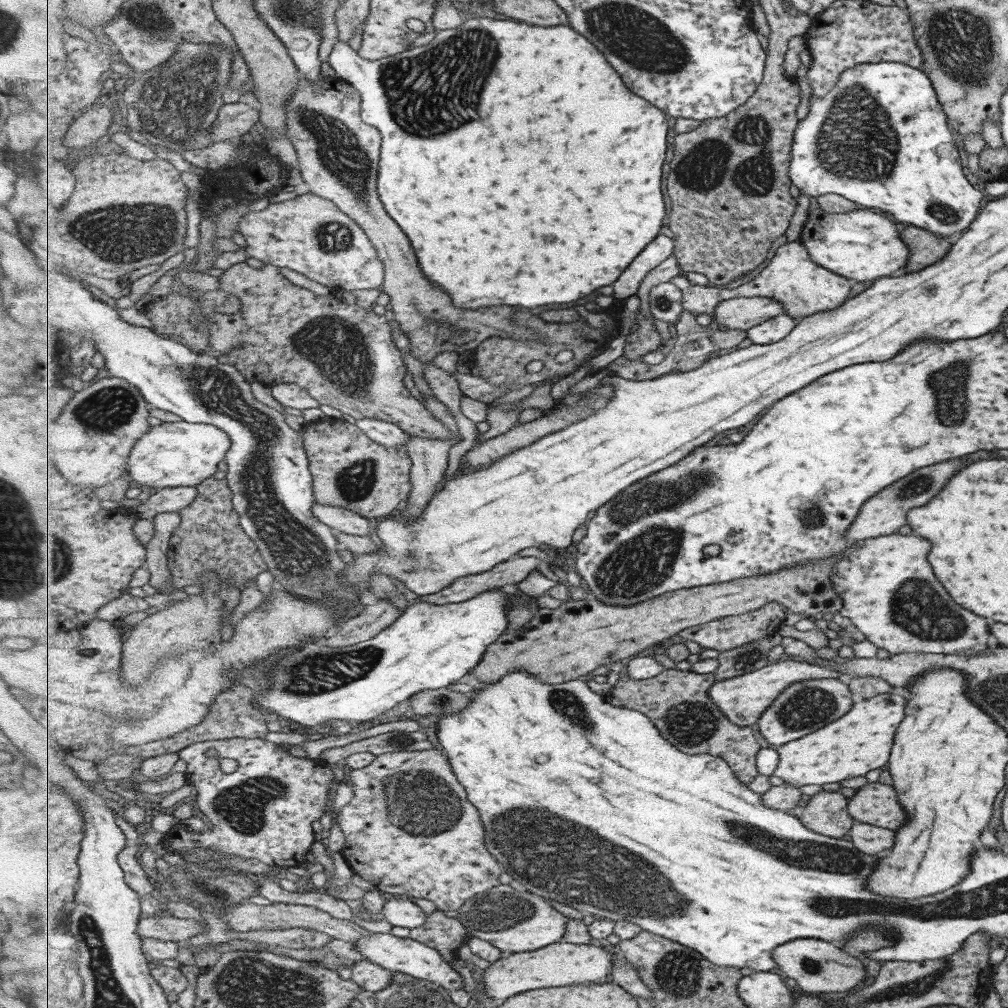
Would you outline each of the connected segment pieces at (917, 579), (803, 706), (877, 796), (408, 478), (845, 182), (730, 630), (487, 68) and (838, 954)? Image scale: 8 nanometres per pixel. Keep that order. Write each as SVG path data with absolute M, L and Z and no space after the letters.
M893 533L851 542L851 546L845 548L846 558L842 557L837 562L831 575L835 592L843 601L839 614L846 616L876 648L883 648L891 655L922 653L975 656L979 652L985 652L987 648L996 647L997 643L992 641L989 634L989 621L959 608L943 590L943 586L935 580L927 562L927 552L929 542L915 534Z
M839 678L807 679L789 685L780 698L765 711L758 722L760 734L774 748L781 748L793 740L803 738L811 732L835 722L851 706L851 692Z
M868 783L859 788L848 800L848 816L853 822L879 828L897 830L905 824L905 810L897 802L897 794L891 786Z
M322 418L303 429L305 448L312 461L316 502L348 508L369 518L398 514L413 488L412 456L405 445L387 447L367 436L356 423Z
M893 62L859 64L853 69L843 71L837 80L837 88L833 88L833 92L829 91L823 98L809 94L807 115L805 120L800 121L796 130L789 177L791 177L793 185L799 189L799 192L805 193L812 202L814 198L821 196L821 194L839 194L839 196L843 196L843 198L847 198L847 200L851 200L851 202L855 202L855 204L859 204L865 209L879 208L879 210L889 212L893 215L895 222L903 222L903 224L909 226L923 228L934 235L939 235L939 237L953 236L968 227L977 215L979 202L984 195L982 191L974 189L963 176L959 162L959 152L955 142L953 142L945 113L937 100L929 77L925 76L925 73L921 72L920 69Z
M769 603L753 612L747 612L739 616L727 616L727 618L714 620L707 624L687 628L679 632L679 636L685 641L692 640L703 648L712 648L722 653L723 651L741 647L741 645L749 644L757 641L757 639L764 639L767 636L781 632L787 613L787 608L781 603Z
M466 17L465 21L459 28L451 30L442 30L436 32L433 40L424 46L411 47L408 51L380 58L380 60L366 60L358 51L353 50L347 42L338 39L328 56L327 62L335 70L335 76L351 83L361 94L361 118L367 124L373 124L375 128L381 130L381 160L379 160L379 170L377 170L377 194L379 200L383 202L383 208L387 209L389 216L395 219L395 222L405 228L405 232L409 232L409 238L413 240L413 248L417 248L417 258L421 260L421 268L425 272L425 277L429 276L429 280L433 280L432 284L442 289L448 296L452 298L452 304L457 308L469 308L469 310L477 310L477 308L489 308L496 306L517 306L519 309L539 308L545 304L569 304L569 302L577 302L585 296L591 296L593 292L597 292L603 286L613 286L620 280L621 274L624 275L628 271L629 264L637 258L645 250L648 244L659 236L665 216L667 216L667 198L663 198L661 192L661 176L663 176L663 162L665 162L665 152L667 152L667 136L669 136L669 128L671 128L671 120L667 120L667 114L664 110L657 108L651 104L645 97L637 95L621 80L619 72L605 60L605 56L595 48L595 44L591 44L585 36L571 25L557 25L550 27L542 27L530 25L529 23L509 20L495 20L487 17Z
M814 938L792 940L776 949L775 960L779 970L797 982L797 990L808 994L821 992L845 992L861 986L865 978L865 965L861 959L841 949L834 943Z

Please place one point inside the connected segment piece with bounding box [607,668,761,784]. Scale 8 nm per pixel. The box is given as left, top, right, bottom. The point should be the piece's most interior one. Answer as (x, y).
(678, 701)

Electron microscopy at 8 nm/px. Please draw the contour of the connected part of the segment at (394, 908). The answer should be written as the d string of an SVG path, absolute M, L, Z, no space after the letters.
M406 897L385 901L380 912L391 925L408 929L425 926L428 919L427 914Z

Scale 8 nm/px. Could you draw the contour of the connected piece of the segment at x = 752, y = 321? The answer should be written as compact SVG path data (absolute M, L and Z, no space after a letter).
M765 296L733 298L717 306L714 325L731 330L749 331L770 318L786 314L786 306Z

